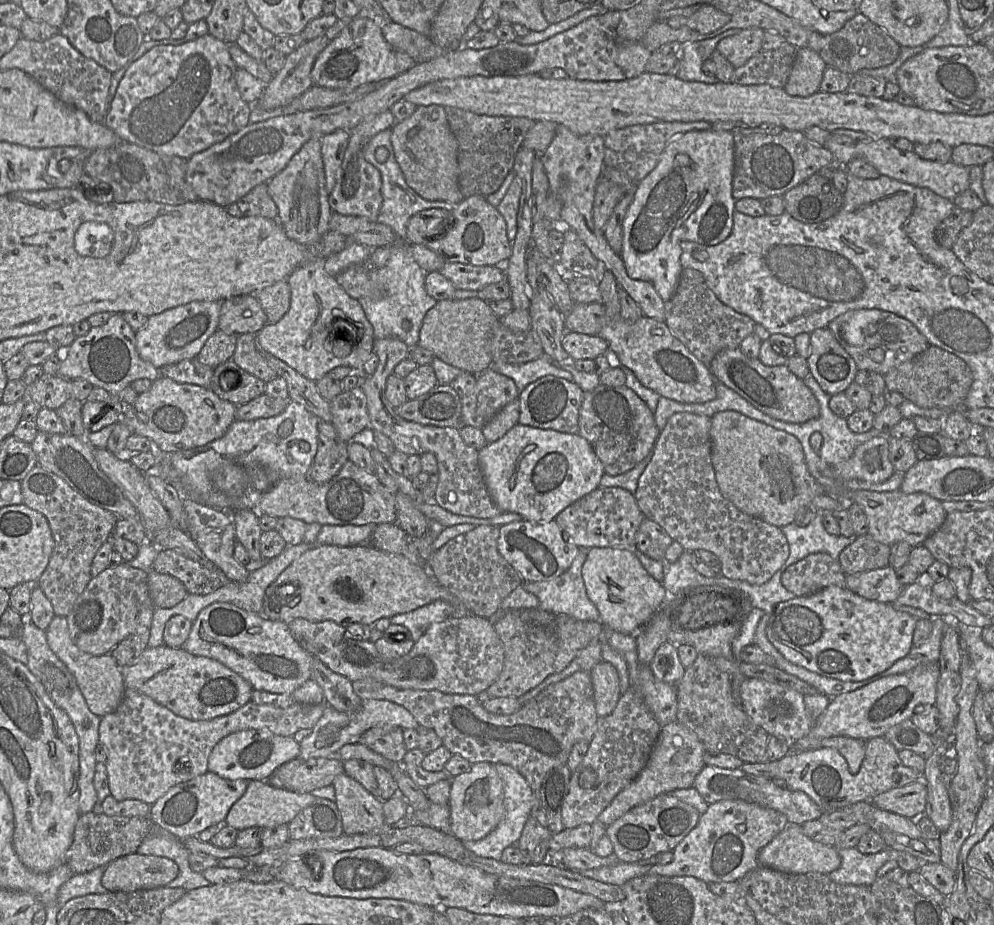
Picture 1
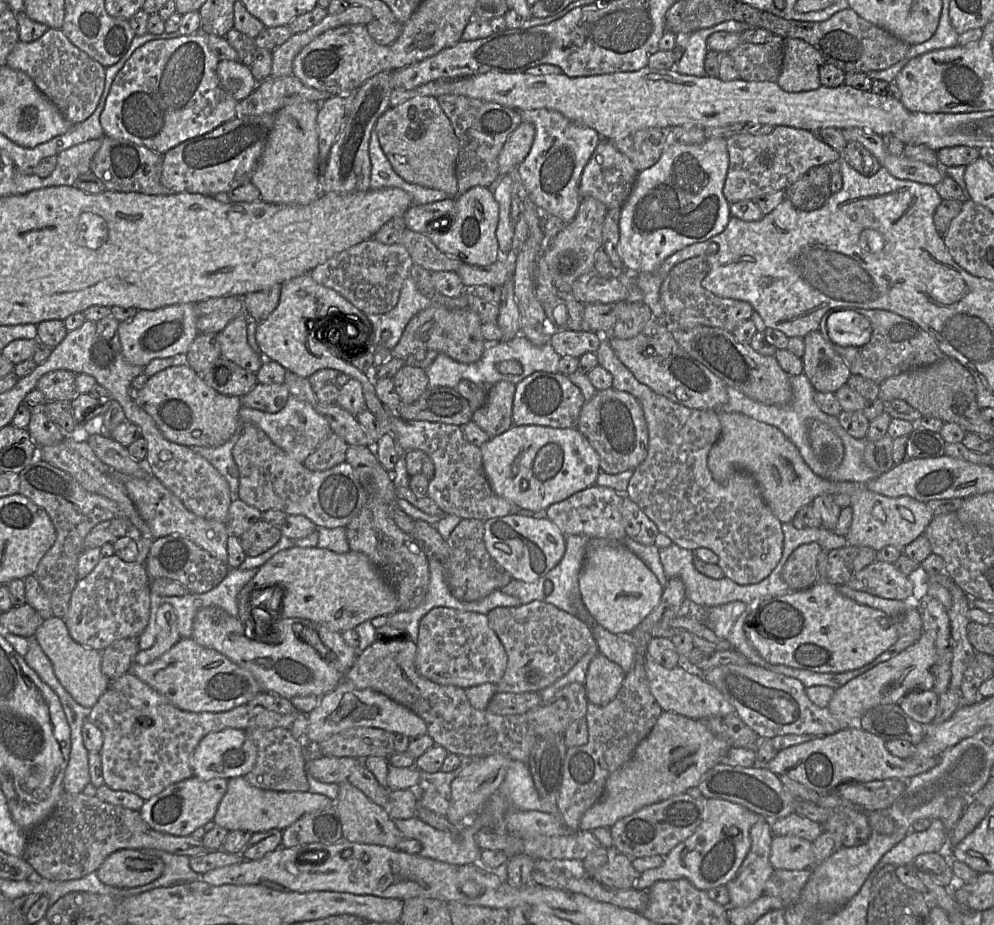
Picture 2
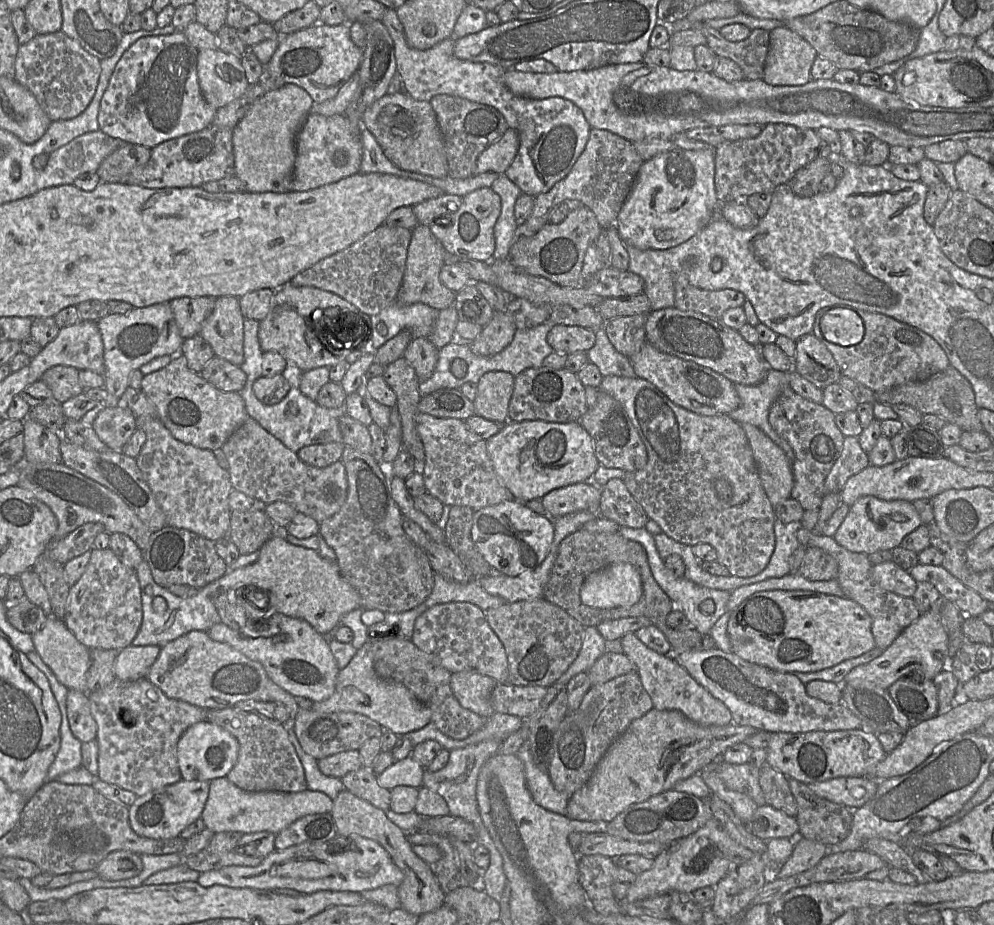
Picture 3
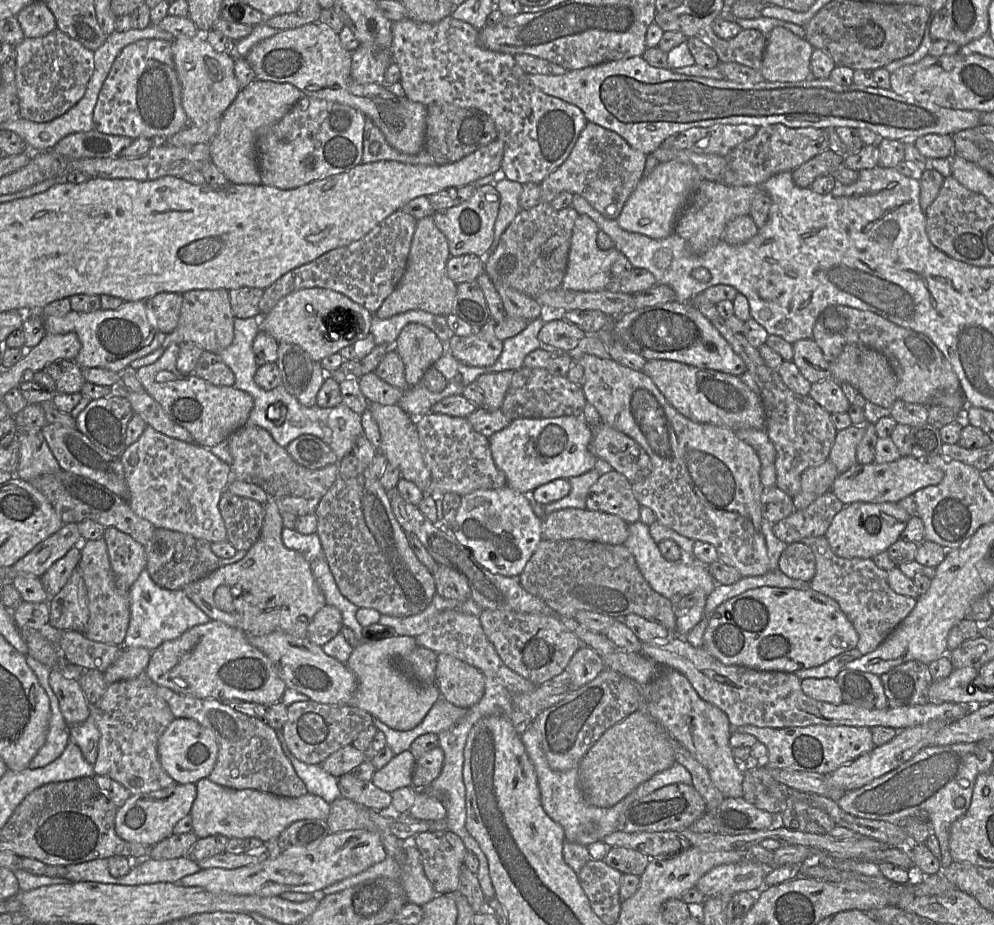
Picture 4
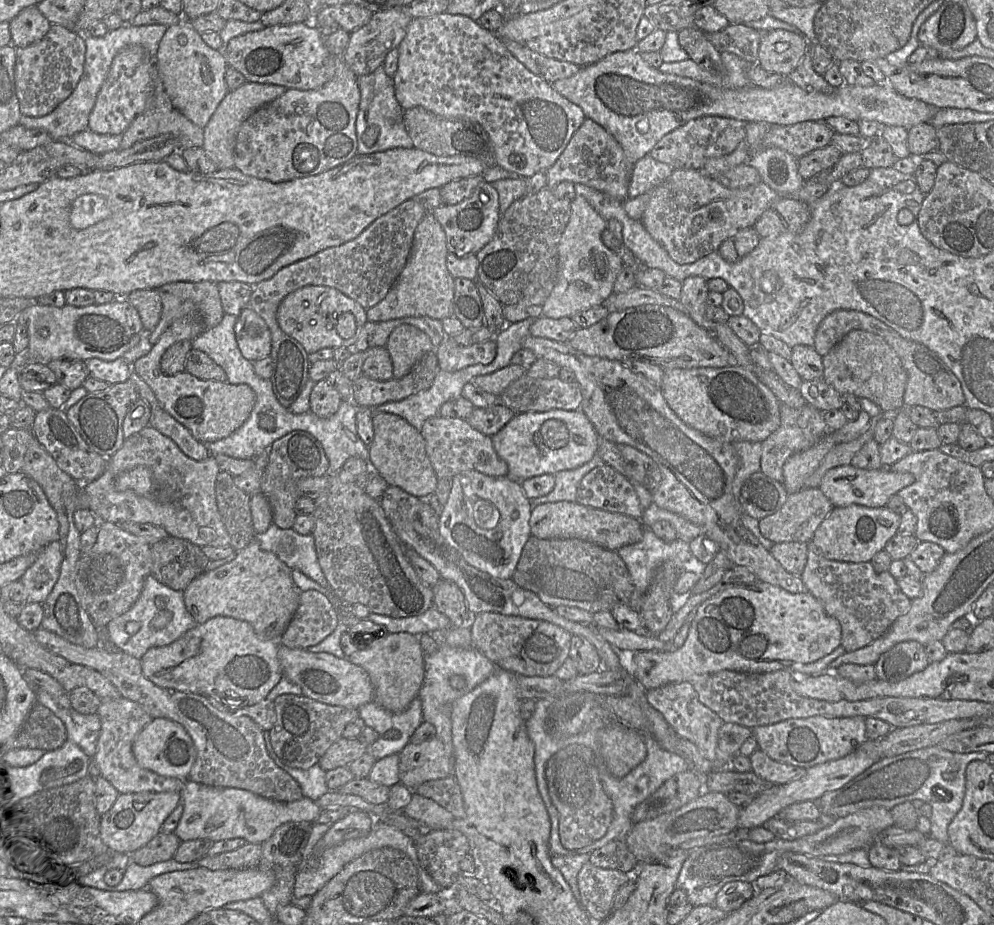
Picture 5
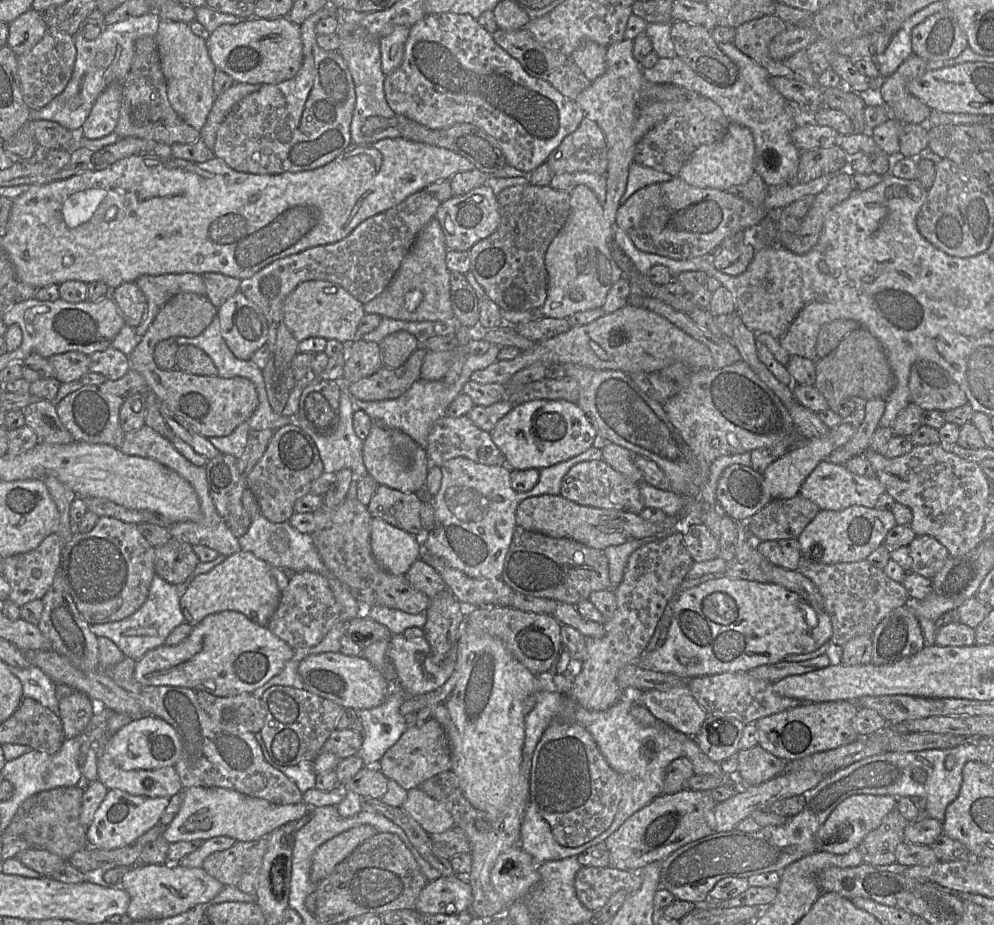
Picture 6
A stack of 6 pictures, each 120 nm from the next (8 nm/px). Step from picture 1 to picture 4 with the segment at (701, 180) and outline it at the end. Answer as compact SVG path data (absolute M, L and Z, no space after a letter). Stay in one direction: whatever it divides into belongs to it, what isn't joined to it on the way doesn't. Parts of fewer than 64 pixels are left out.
M680 161L659 162L648 175L644 175L624 204L619 226L629 232L643 234L653 239L663 239L674 233L677 218L688 204L701 177L696 168Z

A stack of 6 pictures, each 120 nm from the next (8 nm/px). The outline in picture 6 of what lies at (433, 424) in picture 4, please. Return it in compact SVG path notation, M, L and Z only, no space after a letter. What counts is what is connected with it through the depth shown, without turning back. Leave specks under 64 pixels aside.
M468 416L439 418L428 435L426 453L430 464L439 467L457 457L465 457L485 465L506 465L506 459L493 442L491 434L477 427Z

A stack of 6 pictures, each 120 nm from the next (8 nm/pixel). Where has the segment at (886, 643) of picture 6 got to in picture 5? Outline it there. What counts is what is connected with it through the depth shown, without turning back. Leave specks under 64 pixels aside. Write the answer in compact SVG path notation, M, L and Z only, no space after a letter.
M903 641L883 653L875 663L876 678L899 682L924 670L929 662L925 646L917 641Z

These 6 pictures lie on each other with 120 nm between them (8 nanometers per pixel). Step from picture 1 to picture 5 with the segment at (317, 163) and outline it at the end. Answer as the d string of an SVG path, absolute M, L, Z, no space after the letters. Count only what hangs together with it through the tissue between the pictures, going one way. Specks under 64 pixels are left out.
M246 81L227 95L219 103L207 125L203 129L205 154L220 169L234 168L234 148L242 123L258 108L272 102L287 90L284 86Z

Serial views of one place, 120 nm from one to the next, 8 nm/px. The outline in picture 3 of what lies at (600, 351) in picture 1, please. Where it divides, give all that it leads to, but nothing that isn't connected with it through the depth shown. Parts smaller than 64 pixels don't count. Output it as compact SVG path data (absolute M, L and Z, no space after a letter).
M552 325L547 342L554 351L571 354L587 352L595 345L595 332L580 326Z

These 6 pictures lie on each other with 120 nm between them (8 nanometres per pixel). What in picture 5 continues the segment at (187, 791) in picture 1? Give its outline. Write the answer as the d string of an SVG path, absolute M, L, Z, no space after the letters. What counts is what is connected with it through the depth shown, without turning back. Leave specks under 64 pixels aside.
M180 792L121 793L113 806L101 816L101 839L111 851L131 855L160 833L164 821L180 802Z

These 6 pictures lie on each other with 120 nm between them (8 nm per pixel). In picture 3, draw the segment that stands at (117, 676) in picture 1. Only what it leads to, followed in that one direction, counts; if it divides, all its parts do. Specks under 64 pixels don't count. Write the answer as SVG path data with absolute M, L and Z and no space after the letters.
M53 616L48 617L44 624L32 634L32 639L36 652L61 684L69 690L87 693L86 674L91 666L90 649L75 638L63 620Z

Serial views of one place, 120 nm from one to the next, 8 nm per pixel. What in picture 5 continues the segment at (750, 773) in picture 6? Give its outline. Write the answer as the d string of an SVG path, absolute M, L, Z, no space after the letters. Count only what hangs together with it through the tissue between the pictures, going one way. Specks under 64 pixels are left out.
M759 748L749 758L752 766L751 771L775 785L799 779L806 773L807 769L775 761Z

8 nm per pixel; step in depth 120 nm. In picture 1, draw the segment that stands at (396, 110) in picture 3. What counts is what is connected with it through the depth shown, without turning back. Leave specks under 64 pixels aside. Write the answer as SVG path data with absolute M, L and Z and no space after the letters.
M417 106L409 118L394 124L391 142L406 183L422 198L452 204L459 204L464 199L458 184L458 141L450 129L443 106Z

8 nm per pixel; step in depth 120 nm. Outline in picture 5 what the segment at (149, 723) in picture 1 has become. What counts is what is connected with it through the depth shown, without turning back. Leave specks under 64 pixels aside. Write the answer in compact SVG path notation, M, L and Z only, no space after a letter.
M125 697L118 699L101 699L97 715L101 720L101 734L98 739L94 760L100 769L100 775L121 793L139 792L181 792L185 779L160 775L141 767L134 754L133 743L137 735L154 719L138 703Z

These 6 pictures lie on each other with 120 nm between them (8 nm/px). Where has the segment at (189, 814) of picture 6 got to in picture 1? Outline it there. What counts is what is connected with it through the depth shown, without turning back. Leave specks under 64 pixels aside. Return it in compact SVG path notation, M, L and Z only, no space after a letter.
M251 780L244 795L230 808L224 825L239 830L260 827L269 828L289 824L303 809L311 805L317 797L312 793L297 793L271 786L268 781Z

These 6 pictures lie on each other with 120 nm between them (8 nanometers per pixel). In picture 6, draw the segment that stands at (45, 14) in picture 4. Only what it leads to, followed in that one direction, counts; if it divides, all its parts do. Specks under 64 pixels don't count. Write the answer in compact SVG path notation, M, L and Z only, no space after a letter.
M29 9L8 24L7 44L16 56L27 53L48 30L42 13Z

